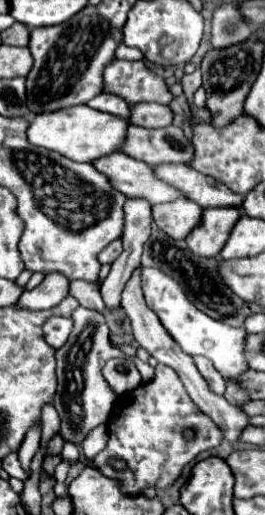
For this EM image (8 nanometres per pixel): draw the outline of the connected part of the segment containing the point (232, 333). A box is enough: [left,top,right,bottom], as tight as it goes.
[141,267,249,405]

